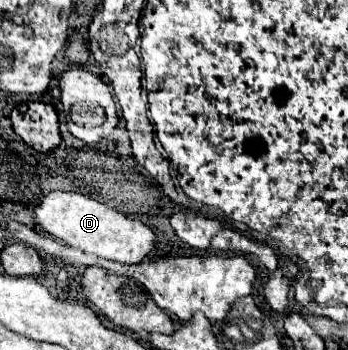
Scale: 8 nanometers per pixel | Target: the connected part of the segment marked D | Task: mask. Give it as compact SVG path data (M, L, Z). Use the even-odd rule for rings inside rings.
M52 191L48 193L36 207L34 211L36 215L36 223L48 231L52 237L64 241L66 245L74 247L74 249L82 249L84 253L94 253L98 257L104 257L104 259L112 259L112 261L118 261L118 263L126 263L126 265L138 265L142 263L146 257L150 257L150 253L156 249L156 235L150 227L146 227L142 221L138 219L130 219L118 211L114 211L112 207L104 205L104 203L98 203L86 195L80 195L80 193L70 193L70 191Z

